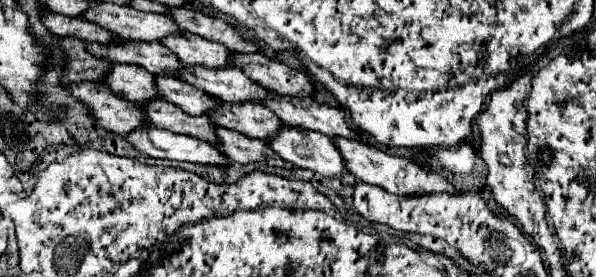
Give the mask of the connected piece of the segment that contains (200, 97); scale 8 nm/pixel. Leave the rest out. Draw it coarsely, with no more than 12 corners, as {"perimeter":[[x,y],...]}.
{"perimeter":[[156,76],[162,98],[190,116],[220,106],[214,96],[180,78]]}

